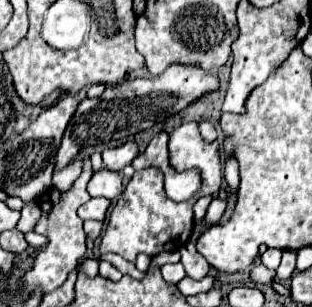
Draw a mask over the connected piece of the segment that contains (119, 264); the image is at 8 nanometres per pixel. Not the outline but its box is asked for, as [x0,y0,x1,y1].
[100,253,146,280]

